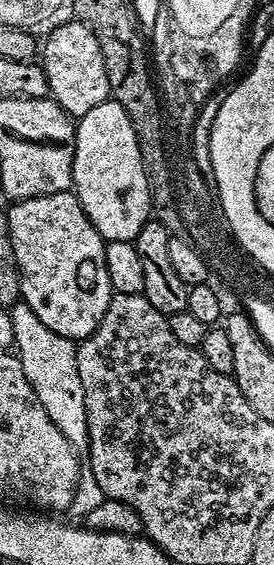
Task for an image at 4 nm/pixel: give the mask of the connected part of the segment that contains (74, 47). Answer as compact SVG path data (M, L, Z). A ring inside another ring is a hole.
M68 20L62 26L54 25L39 50L39 65L47 76L49 97L76 120L87 116L91 108L110 101L109 81L107 80L107 64L103 64L103 52L99 48L99 40L89 26L76 20Z

